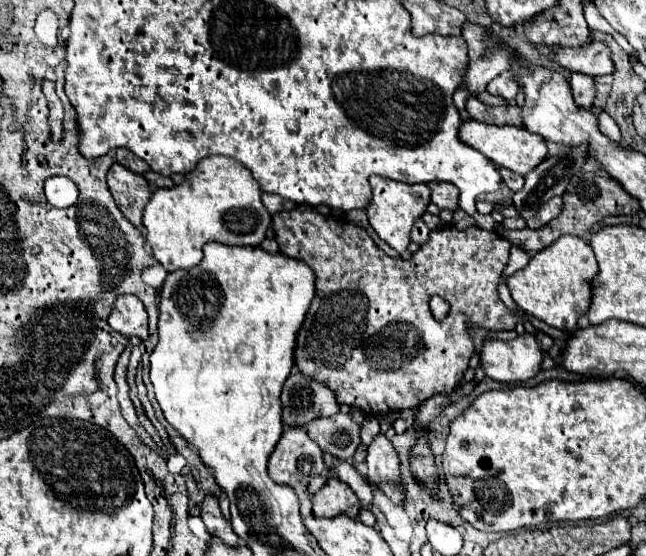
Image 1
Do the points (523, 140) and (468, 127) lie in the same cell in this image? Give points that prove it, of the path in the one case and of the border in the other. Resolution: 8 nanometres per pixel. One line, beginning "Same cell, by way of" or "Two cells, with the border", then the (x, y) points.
Same cell, by way of (495, 135)

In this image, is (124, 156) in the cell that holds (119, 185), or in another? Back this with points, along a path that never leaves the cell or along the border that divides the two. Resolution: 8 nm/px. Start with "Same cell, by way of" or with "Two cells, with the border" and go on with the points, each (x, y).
Two cells, with the border (115, 162), (125, 165), (128, 169), (134, 171), (134, 173), (143, 174)

